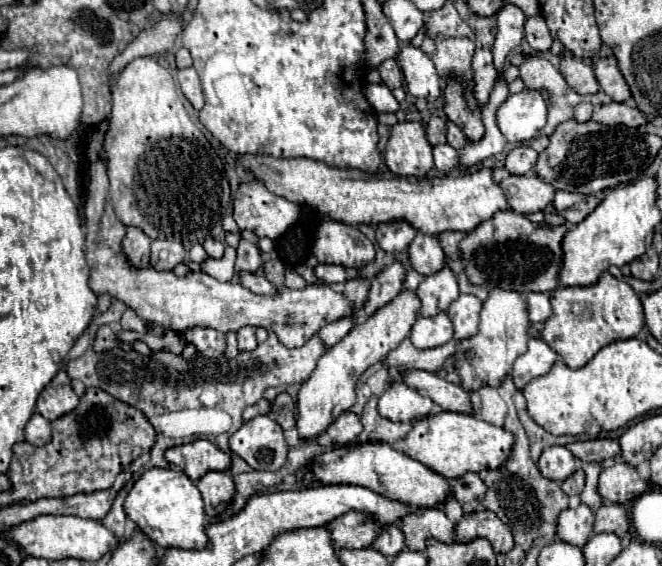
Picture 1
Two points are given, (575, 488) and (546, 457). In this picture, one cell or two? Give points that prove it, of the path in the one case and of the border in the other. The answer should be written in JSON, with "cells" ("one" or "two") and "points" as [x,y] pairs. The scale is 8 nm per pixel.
{"cells":"two","points":[[560,483],[562,483],[563,480],[569,478],[571,474],[574,474],[576,467],[578,465]]}

